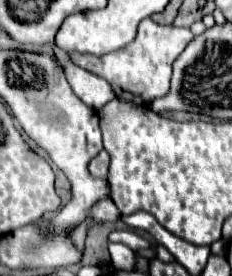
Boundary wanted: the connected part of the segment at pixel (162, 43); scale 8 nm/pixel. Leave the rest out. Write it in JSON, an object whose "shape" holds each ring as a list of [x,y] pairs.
{"shape":[[[143,19],[139,23],[139,31],[133,43],[129,43],[125,49],[119,49],[115,53],[107,55],[85,55],[85,53],[69,53],[69,59],[81,67],[87,69],[103,79],[107,79],[119,99],[133,101],[137,105],[145,105],[147,101],[155,97],[165,97],[169,91],[169,79],[171,79],[171,65],[173,61],[183,53],[187,43],[193,39],[193,33],[183,27],[175,25],[157,25],[151,19]]]}

